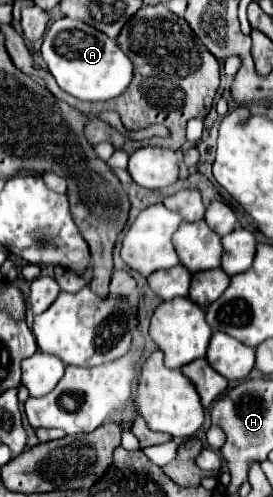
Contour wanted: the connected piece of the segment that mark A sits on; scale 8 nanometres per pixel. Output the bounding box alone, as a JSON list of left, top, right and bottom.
[42,16,132,102]

